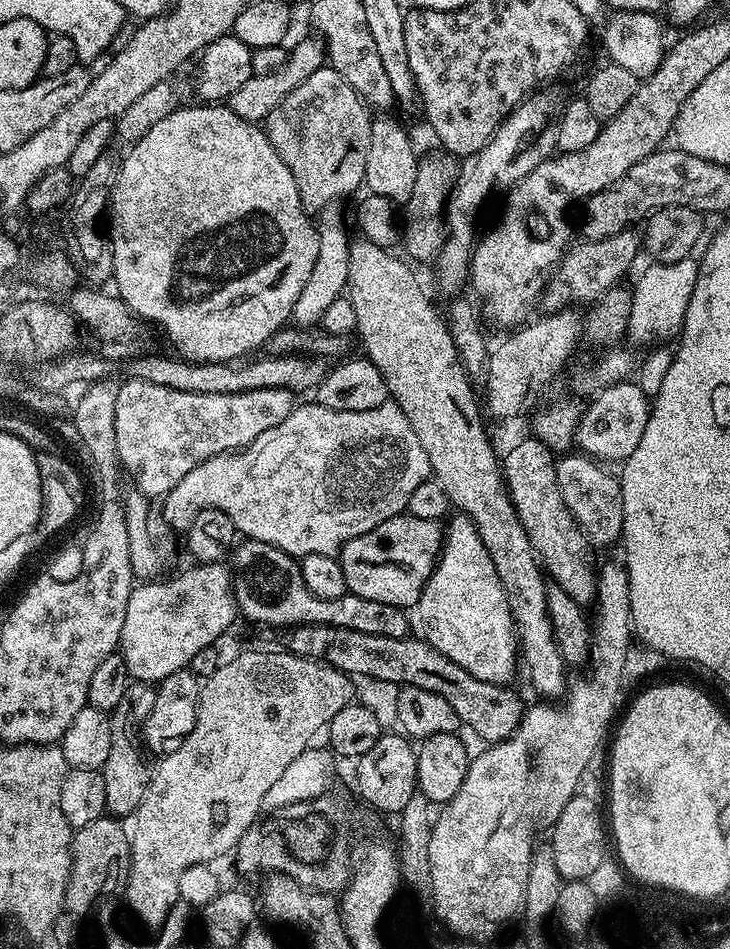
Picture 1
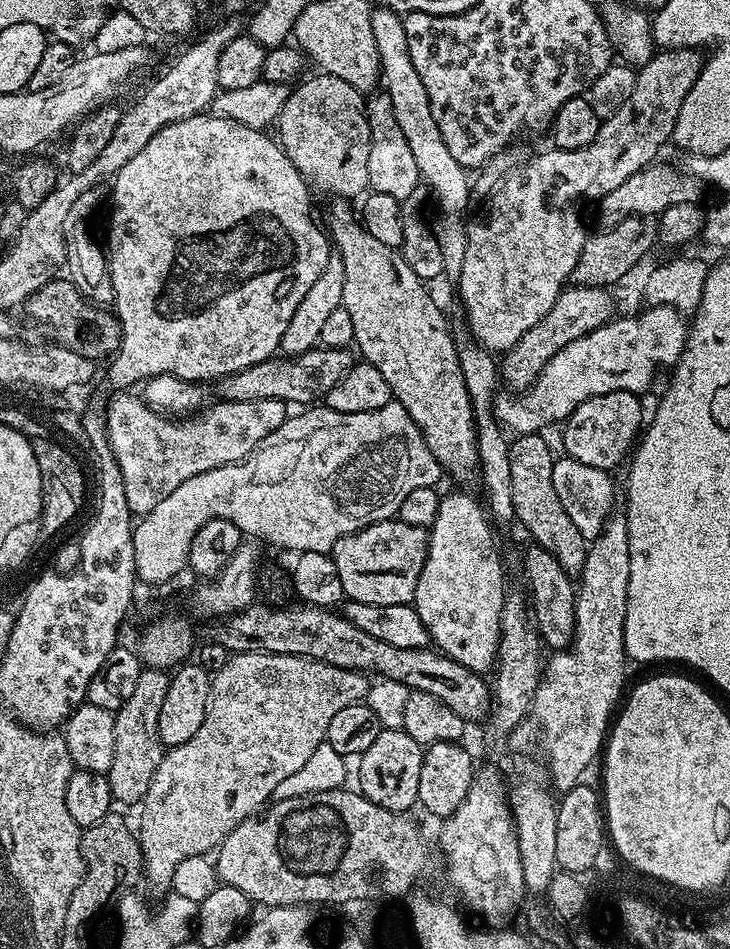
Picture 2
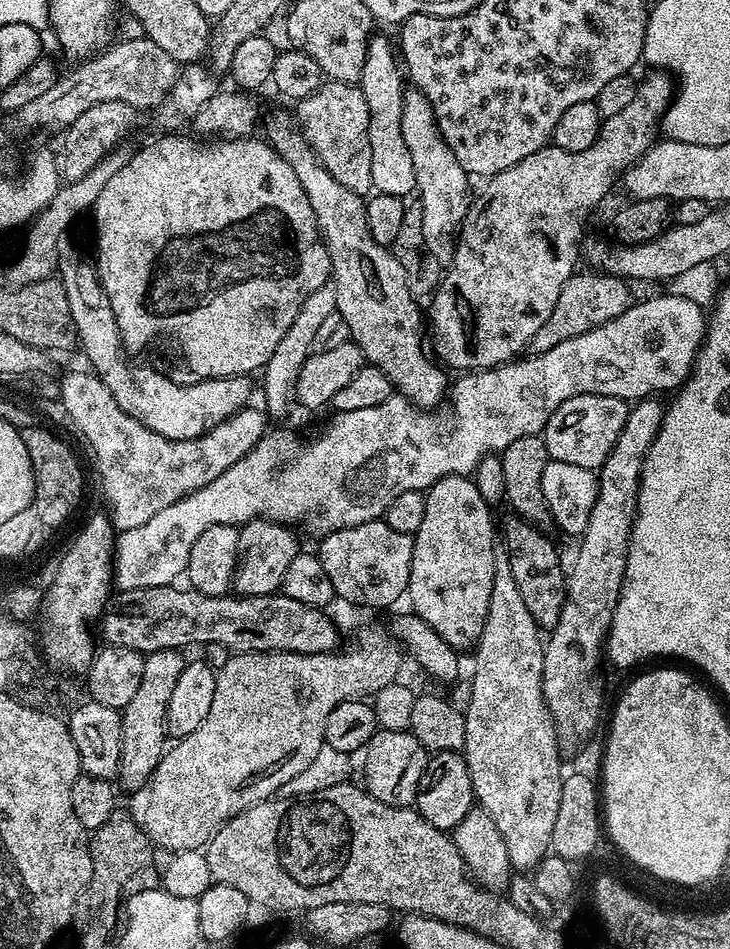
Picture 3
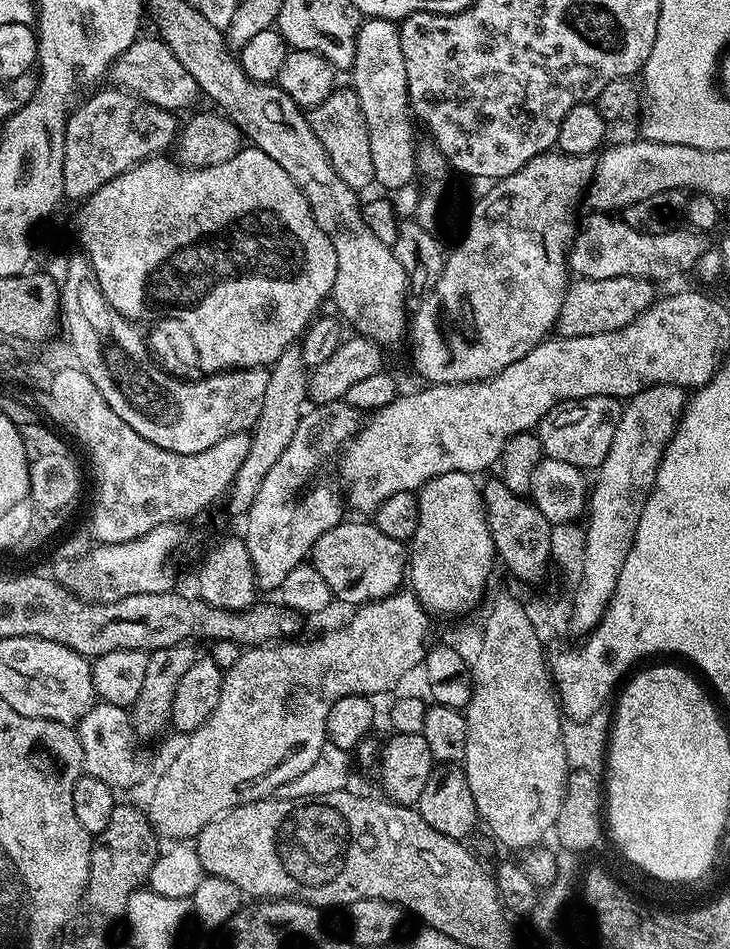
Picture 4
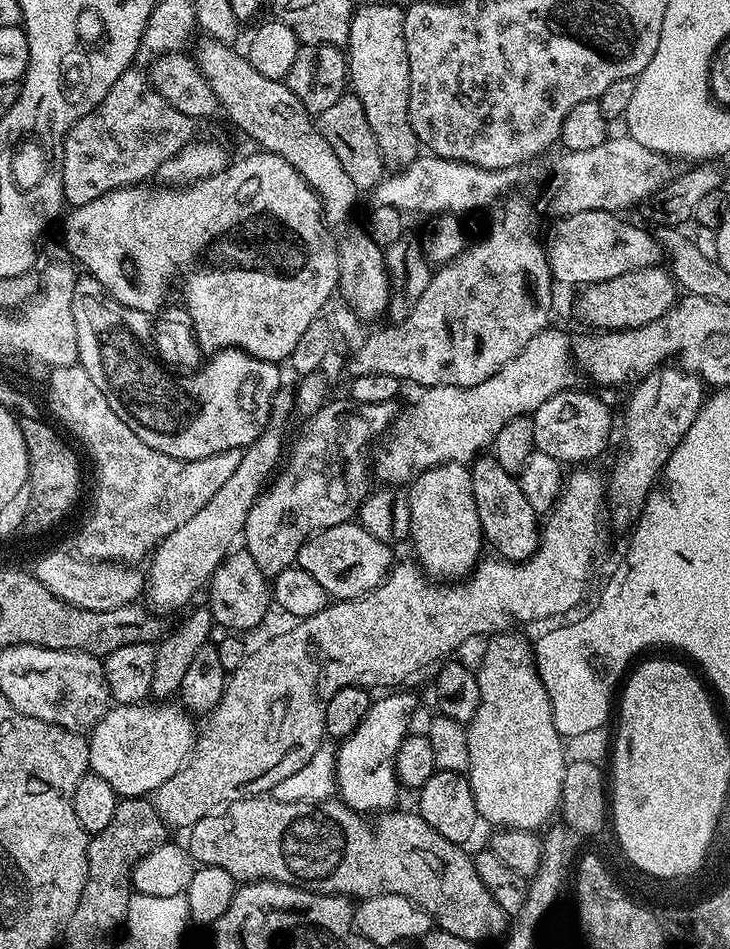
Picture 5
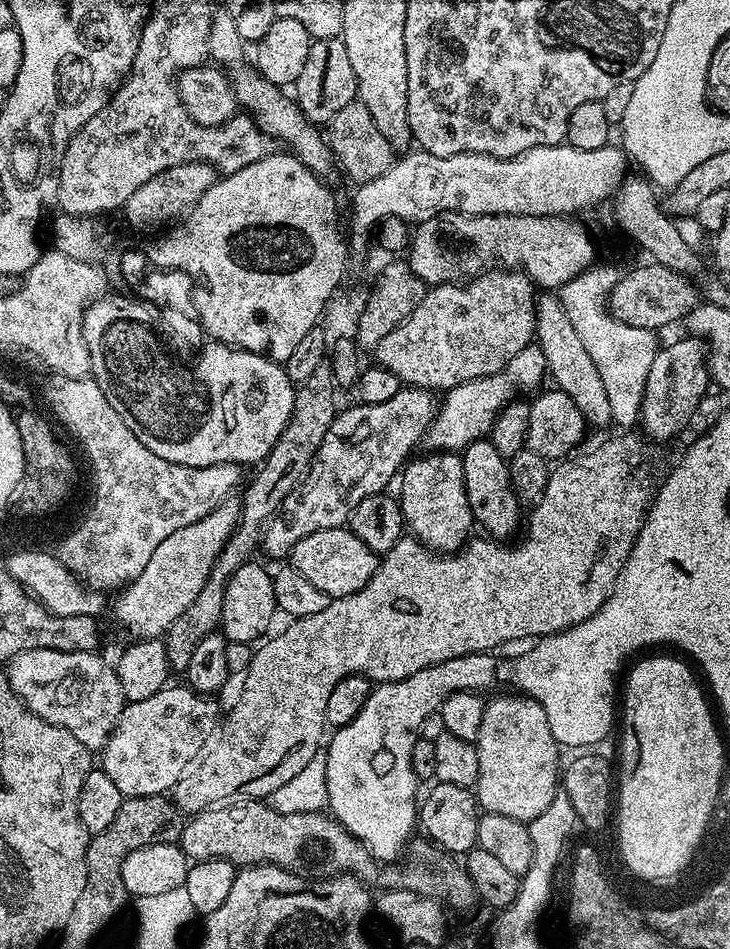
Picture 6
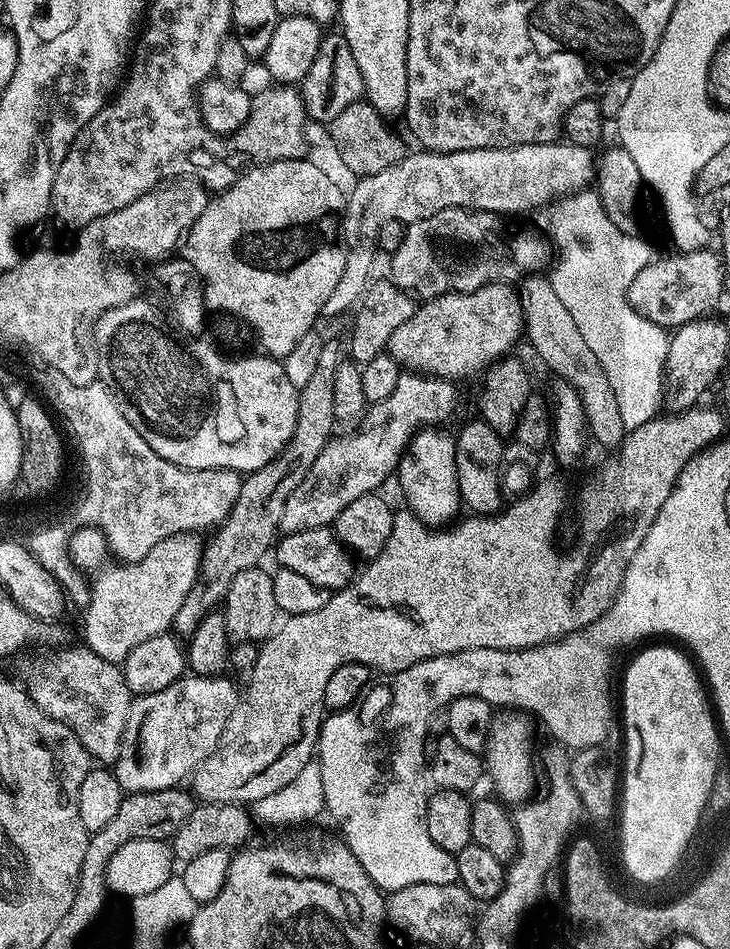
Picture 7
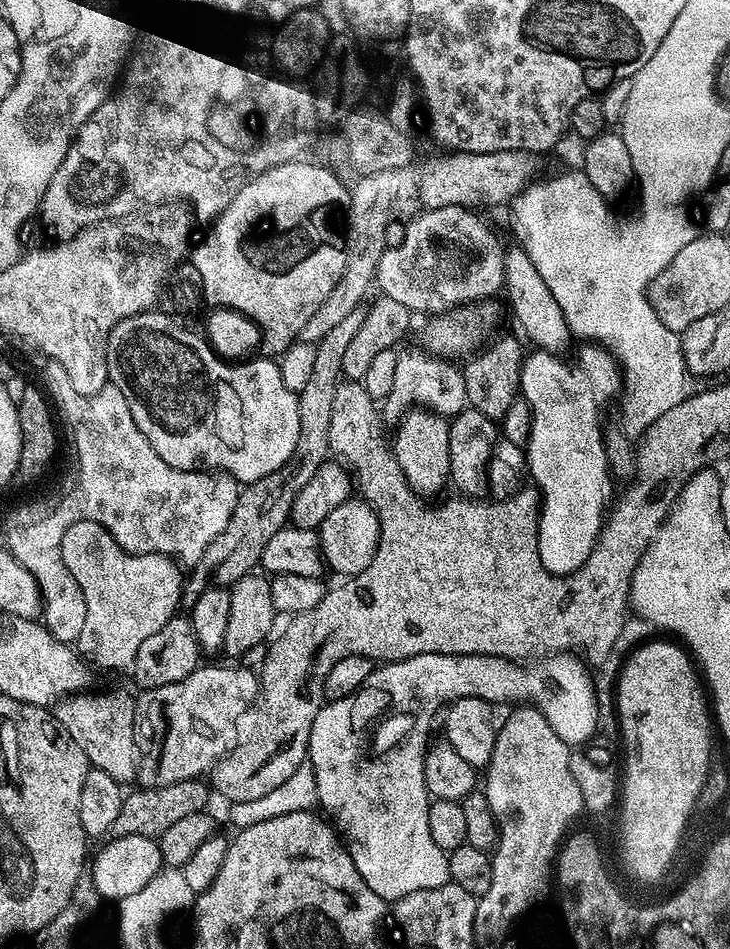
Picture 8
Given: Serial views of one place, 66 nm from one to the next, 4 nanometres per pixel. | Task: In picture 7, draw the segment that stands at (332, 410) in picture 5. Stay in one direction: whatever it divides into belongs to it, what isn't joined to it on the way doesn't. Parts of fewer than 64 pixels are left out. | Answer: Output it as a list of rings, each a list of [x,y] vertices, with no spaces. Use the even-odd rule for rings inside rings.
[[[405,371],[394,394],[390,394],[390,398],[382,398],[382,402],[371,405],[363,413],[364,425],[357,432],[349,436],[337,435],[328,441],[322,454],[314,458],[310,474],[306,474],[306,478],[298,482],[298,490],[286,498],[280,532],[287,534],[335,525],[338,514],[342,514],[342,510],[346,510],[354,498],[376,492],[379,484],[386,483],[388,476],[390,480],[395,473],[402,454],[419,429],[443,425],[443,420],[451,418],[456,408],[456,387],[453,381],[440,376]]]

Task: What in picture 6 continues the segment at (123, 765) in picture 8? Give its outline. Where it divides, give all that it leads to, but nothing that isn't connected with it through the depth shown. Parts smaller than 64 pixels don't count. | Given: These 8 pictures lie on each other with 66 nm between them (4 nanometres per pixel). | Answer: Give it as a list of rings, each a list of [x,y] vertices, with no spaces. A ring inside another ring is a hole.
[[[26,650],[12,660],[7,661],[6,671],[10,686],[18,698],[38,718],[50,722],[54,726],[62,726],[82,742],[90,750],[103,749],[110,738],[118,718],[125,706],[122,694],[122,682],[118,682],[118,674],[111,663],[108,664],[96,652],[59,652],[58,650]]]

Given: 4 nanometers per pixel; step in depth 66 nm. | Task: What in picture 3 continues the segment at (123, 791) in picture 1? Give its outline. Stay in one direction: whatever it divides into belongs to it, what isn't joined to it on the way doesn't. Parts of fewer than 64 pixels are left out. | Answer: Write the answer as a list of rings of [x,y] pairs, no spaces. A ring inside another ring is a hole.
[[[167,648],[166,650],[158,650],[157,652],[149,652],[146,656],[144,673],[142,674],[142,686],[138,686],[134,698],[130,698],[130,702],[120,712],[120,770],[118,773],[119,787],[124,788],[140,788],[151,781],[154,770],[158,766],[158,762],[166,751],[166,743],[169,739],[168,723],[166,722],[166,706],[170,706],[170,694],[174,690],[174,686],[178,682],[178,674],[182,674],[186,663],[186,656],[183,651],[175,648]]]

